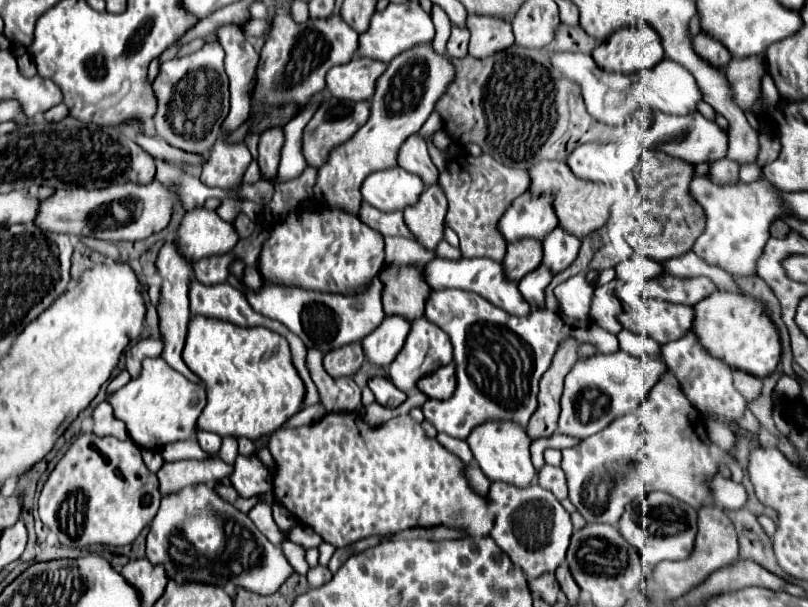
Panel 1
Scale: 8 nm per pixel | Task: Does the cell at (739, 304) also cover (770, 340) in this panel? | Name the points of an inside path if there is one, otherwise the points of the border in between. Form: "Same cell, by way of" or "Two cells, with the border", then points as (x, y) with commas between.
Same cell, by way of (773, 339)

